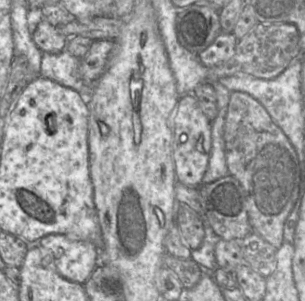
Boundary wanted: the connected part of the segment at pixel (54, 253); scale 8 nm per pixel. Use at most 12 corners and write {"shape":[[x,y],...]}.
{"shape":[[48,234],[43,264],[84,284],[100,263],[90,241]]}

